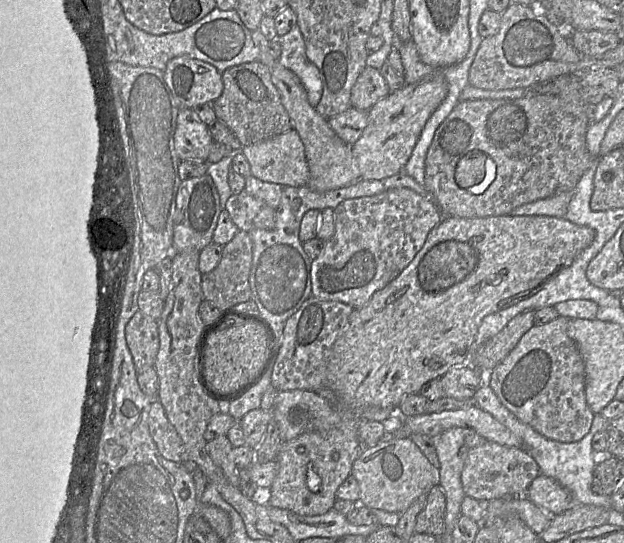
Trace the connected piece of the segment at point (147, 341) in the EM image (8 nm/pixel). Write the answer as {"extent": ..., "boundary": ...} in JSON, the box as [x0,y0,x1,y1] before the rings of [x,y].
{"extent":[126,310,160,374],"boundary":[[[138,310],[126,326],[126,342],[137,374],[153,367],[160,347],[158,320]]]}

